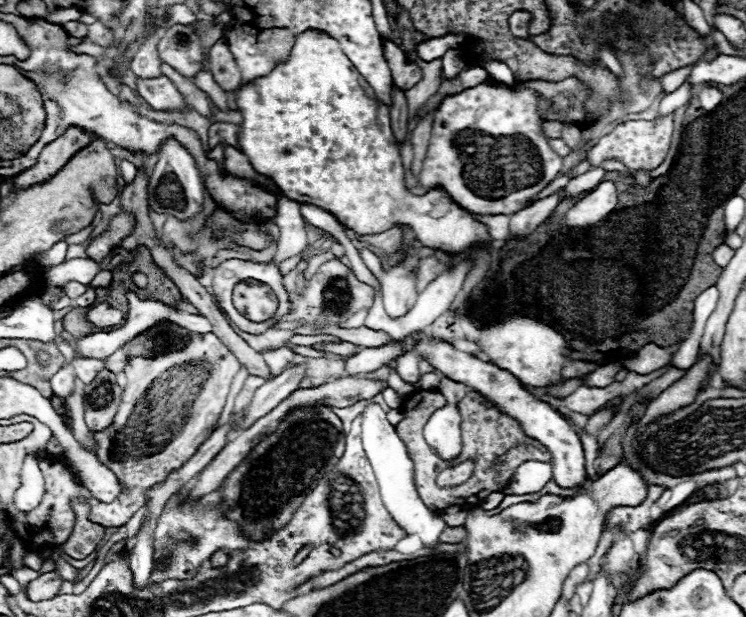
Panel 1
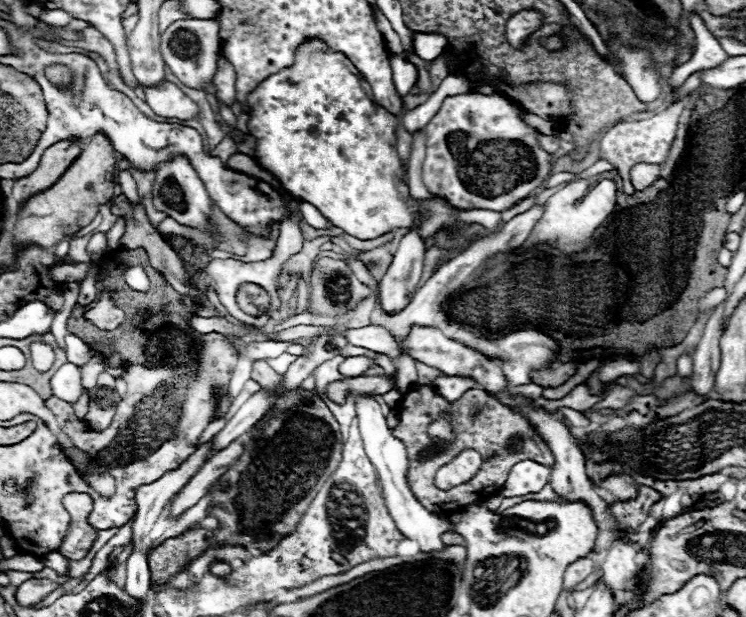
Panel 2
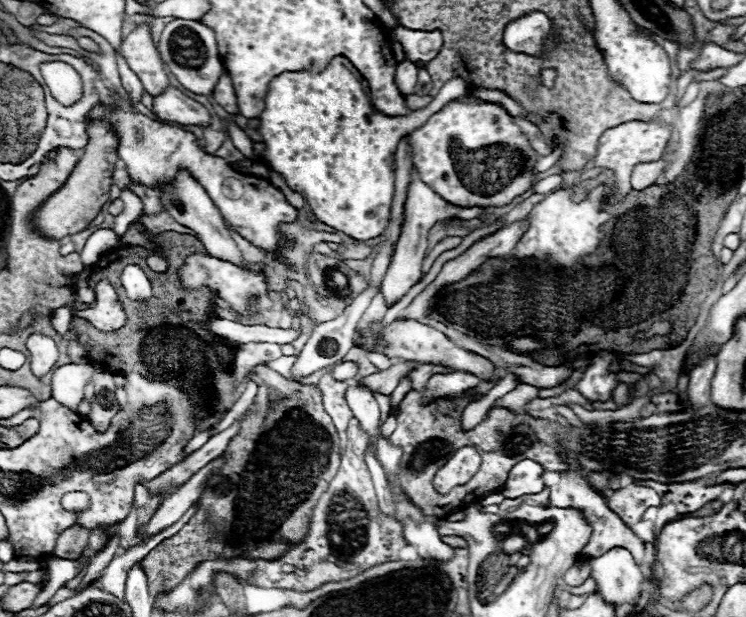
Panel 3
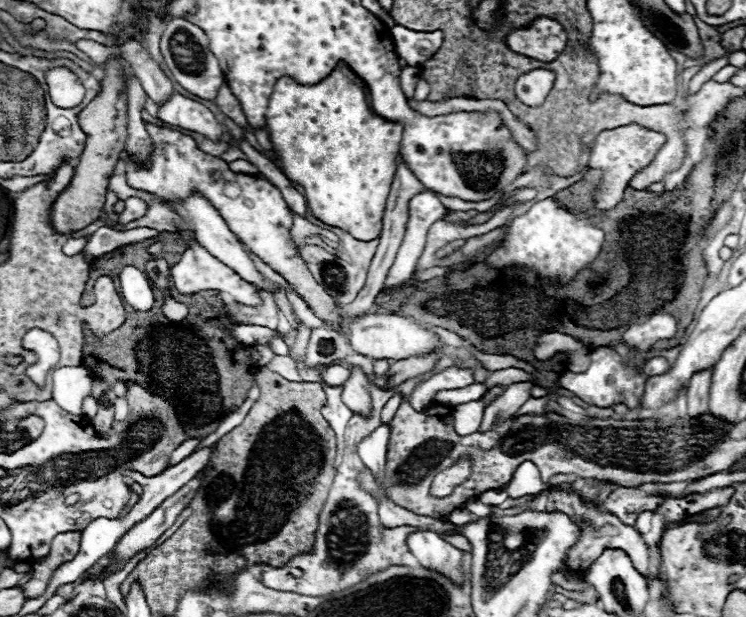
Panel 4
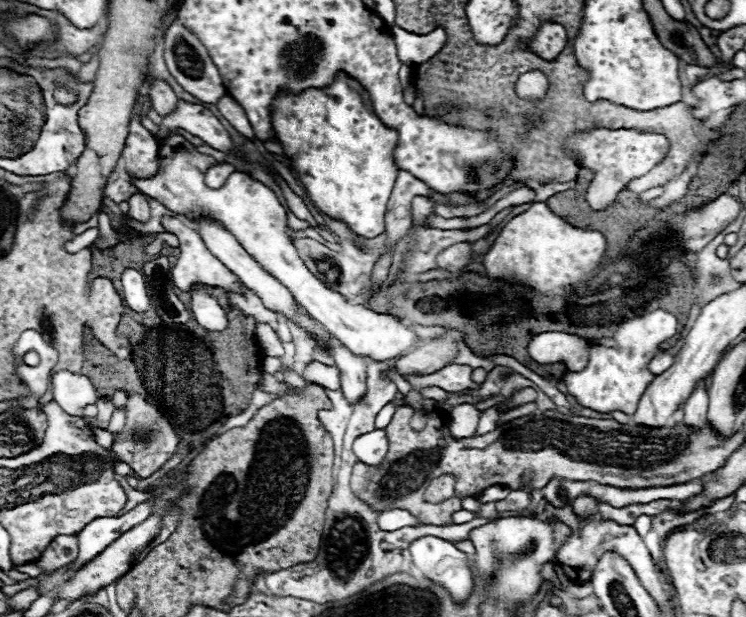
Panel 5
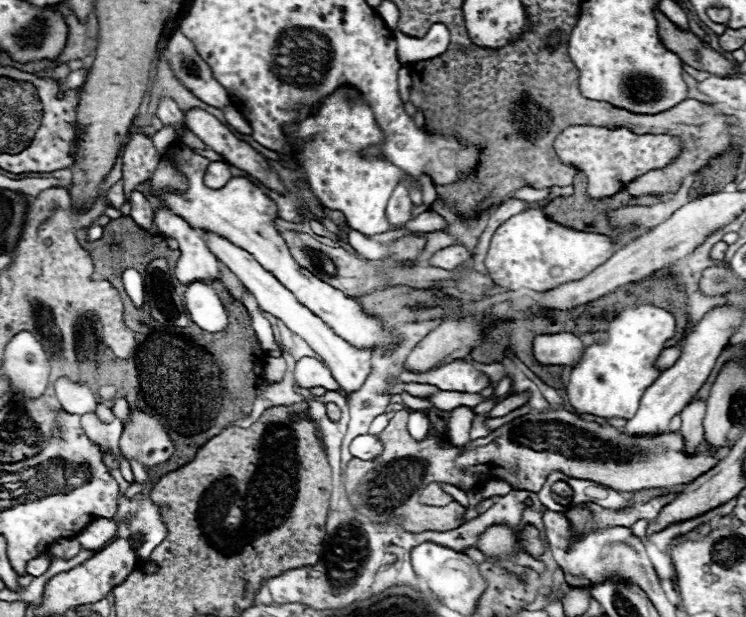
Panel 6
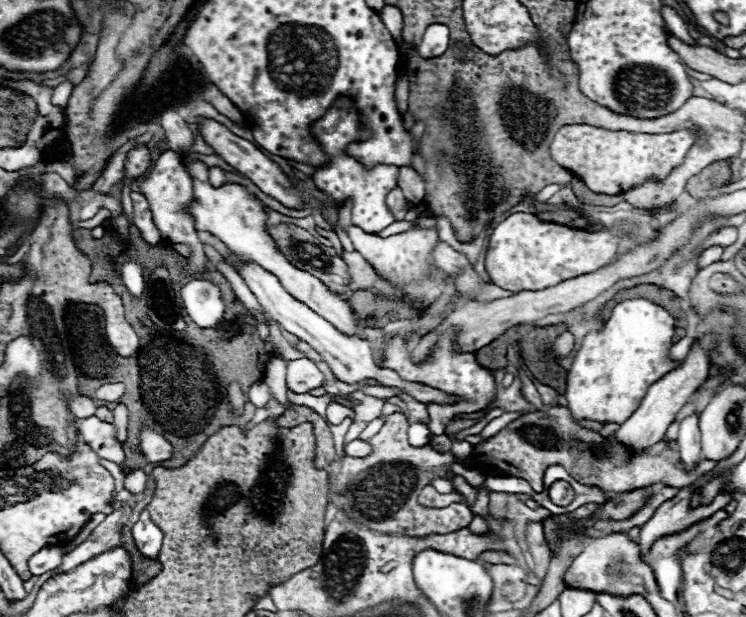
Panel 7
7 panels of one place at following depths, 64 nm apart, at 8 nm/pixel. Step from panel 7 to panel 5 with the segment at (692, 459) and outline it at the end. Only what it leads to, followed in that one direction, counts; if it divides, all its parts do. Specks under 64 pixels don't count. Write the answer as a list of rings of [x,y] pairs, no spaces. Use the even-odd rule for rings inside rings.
[[[704,378],[704,380],[698,380],[696,388],[692,390],[692,394],[684,404],[684,424],[702,428],[702,424],[706,424],[706,412],[708,412],[708,390],[706,390],[706,378]]]

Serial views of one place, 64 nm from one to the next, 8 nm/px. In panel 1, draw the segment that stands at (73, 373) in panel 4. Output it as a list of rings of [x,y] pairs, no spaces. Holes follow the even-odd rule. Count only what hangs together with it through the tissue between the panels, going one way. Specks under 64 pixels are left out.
[[[64,370],[56,372],[50,379],[50,384],[54,390],[54,396],[60,396],[60,398],[66,398],[74,388],[73,377],[67,376]]]

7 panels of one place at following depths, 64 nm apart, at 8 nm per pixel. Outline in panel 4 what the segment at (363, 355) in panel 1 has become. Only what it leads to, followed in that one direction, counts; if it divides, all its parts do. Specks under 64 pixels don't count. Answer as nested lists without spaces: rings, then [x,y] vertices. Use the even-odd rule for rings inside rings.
[[[330,364],[322,370],[322,380],[328,382],[330,386],[340,386],[348,380],[350,376],[350,370],[346,366],[340,366],[340,364]]]

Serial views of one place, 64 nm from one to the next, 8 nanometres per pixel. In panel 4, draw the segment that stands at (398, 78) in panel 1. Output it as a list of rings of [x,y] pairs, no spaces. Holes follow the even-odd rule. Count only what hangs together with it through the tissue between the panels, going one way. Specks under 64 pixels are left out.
[[[404,66],[402,68],[402,72],[400,72],[400,86],[402,86],[402,92],[406,94],[406,98],[414,96],[414,88],[416,88],[418,76],[420,76],[420,70],[416,66]]]

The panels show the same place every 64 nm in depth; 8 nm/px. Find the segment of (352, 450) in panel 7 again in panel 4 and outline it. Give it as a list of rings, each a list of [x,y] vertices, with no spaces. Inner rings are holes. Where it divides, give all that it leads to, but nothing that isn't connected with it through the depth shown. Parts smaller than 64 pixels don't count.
[[[382,424],[358,446],[358,454],[364,466],[374,474],[376,480],[382,480],[382,474],[386,468],[388,438],[390,438],[390,424]]]

